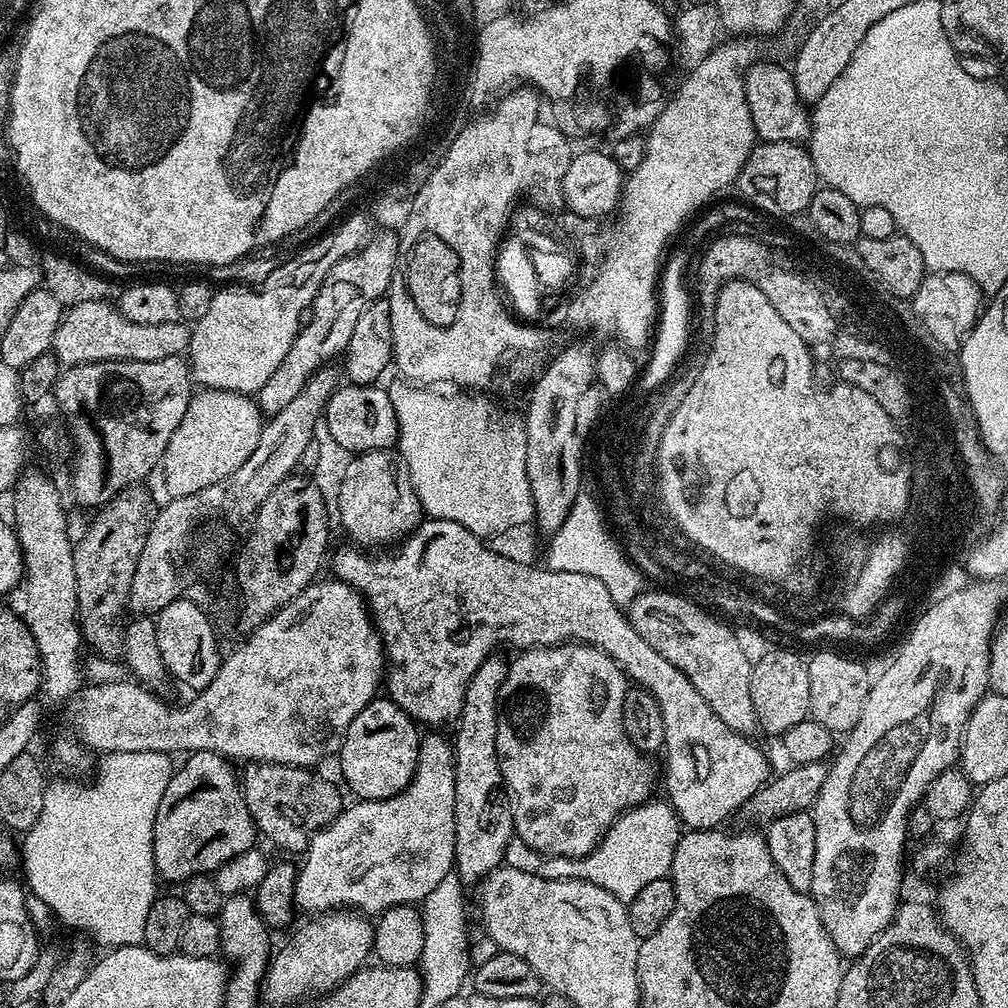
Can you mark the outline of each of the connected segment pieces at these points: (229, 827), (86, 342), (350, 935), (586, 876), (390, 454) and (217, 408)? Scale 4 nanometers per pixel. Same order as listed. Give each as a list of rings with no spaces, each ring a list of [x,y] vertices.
[[[194,752],[185,760],[188,761],[177,772],[175,769],[169,775],[168,785],[154,818],[152,845],[156,875],[161,881],[183,882],[191,876],[215,873],[234,857],[251,849],[257,843],[255,840],[258,840],[256,824],[244,801],[244,793],[240,791],[240,776],[237,769],[235,772],[231,768],[233,765],[219,752]]]
[[[107,299],[79,301],[67,309],[61,319],[52,348],[64,366],[93,364],[99,360],[141,360],[154,362],[171,356],[183,357],[189,351],[192,334],[187,323],[175,320],[161,324],[135,324]]]
[[[328,910],[309,920],[312,921],[280,953],[277,951],[271,957],[266,988],[272,1000],[296,1000],[307,988],[331,990],[347,980],[370,956],[374,924],[367,915],[352,910]]]
[[[649,800],[637,808],[629,809],[615,821],[608,833],[612,836],[612,852],[604,852],[600,860],[591,850],[583,857],[568,857],[568,868],[564,868],[564,880],[582,880],[598,885],[604,880],[604,868],[612,860],[612,888],[609,893],[622,902],[630,902],[648,882],[648,876],[663,879],[672,867],[673,850],[680,837],[679,817],[667,801]]]
[[[392,450],[362,452],[351,457],[342,480],[338,512],[341,526],[360,546],[395,545],[415,532],[422,520],[420,499],[416,496],[408,467]]]
[[[201,387],[193,391],[186,412],[164,451],[162,469],[169,490],[176,498],[194,496],[234,474],[234,470],[254,454],[261,427],[262,413],[251,395],[221,388]]]

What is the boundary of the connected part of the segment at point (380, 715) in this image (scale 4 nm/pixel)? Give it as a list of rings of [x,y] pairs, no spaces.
[[[374,698],[350,722],[350,726],[340,741],[340,768],[344,771],[344,780],[357,792],[360,800],[385,800],[403,792],[416,772],[416,762],[420,759],[421,733],[416,733],[417,725],[412,717],[405,714],[393,700]]]

